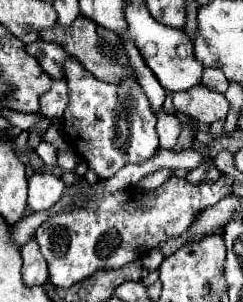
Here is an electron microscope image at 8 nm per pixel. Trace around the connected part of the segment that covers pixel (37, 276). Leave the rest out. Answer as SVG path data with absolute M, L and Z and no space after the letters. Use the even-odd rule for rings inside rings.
M31 237L23 247L23 281L27 285L45 285L47 283L47 263L39 251L39 243L35 237Z

